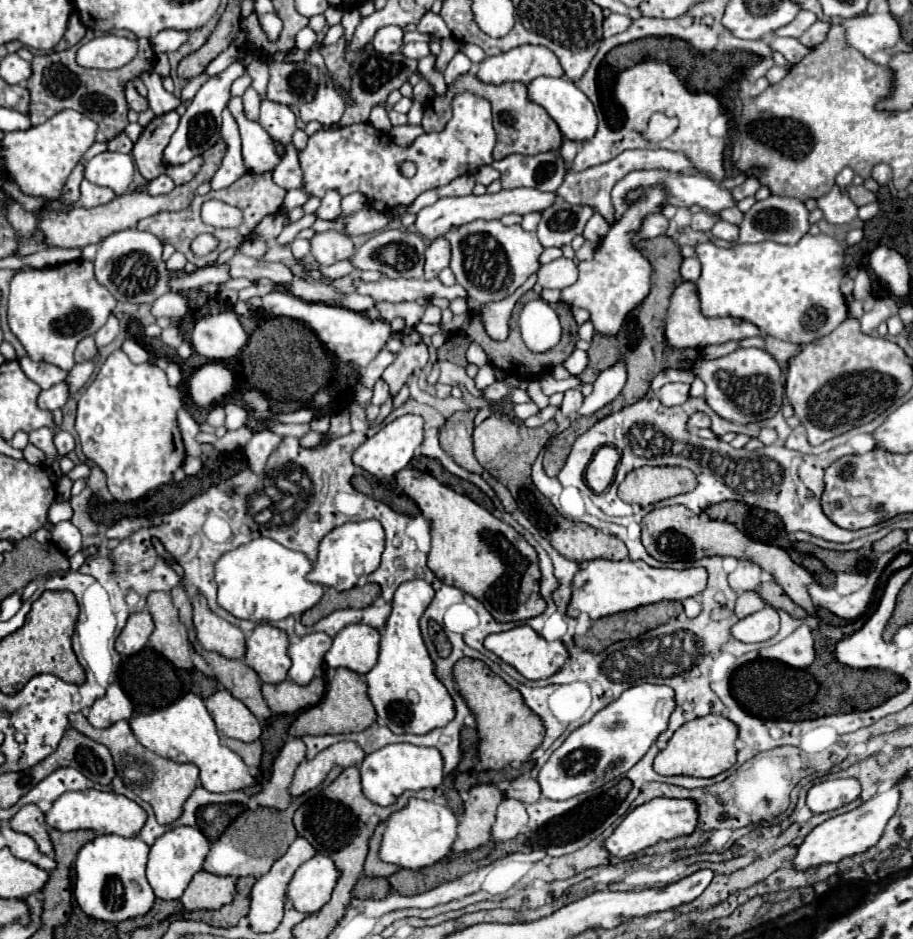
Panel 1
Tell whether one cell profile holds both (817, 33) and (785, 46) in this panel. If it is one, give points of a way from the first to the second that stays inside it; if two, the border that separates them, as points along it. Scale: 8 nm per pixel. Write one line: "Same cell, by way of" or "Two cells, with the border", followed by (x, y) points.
Two cells, with the border (799, 39), (805, 46), (808, 46), (811, 50)

